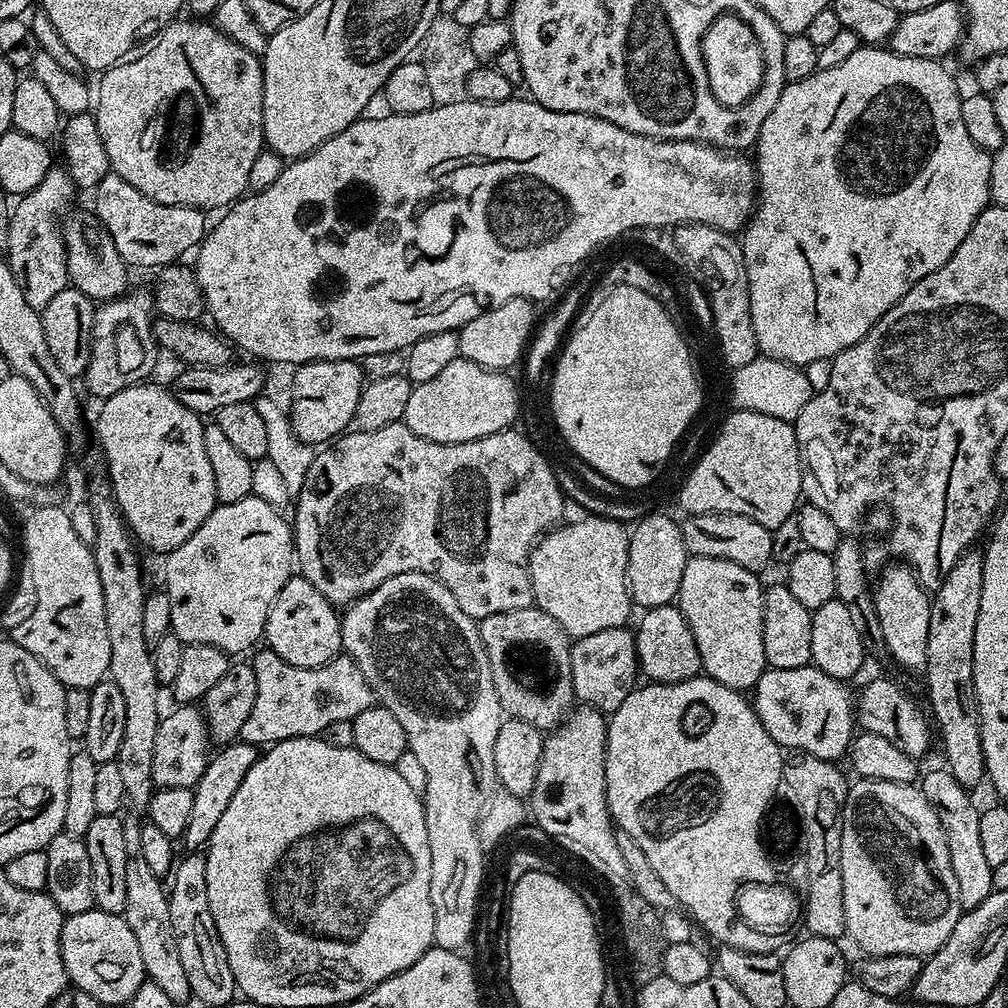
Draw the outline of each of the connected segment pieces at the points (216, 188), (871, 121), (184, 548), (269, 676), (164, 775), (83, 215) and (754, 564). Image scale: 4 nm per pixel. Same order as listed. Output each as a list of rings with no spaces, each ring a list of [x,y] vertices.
[[[177,18],[163,29],[155,37],[153,46],[149,52],[144,52],[141,56],[133,55],[123,62],[116,64],[113,68],[107,69],[100,80],[100,89],[94,92],[94,115],[98,134],[102,134],[102,146],[106,146],[106,158],[108,167],[117,176],[121,176],[134,190],[146,194],[159,204],[180,204],[183,208],[208,208],[227,209],[236,203],[248,192],[250,182],[250,169],[254,163],[254,158],[265,151],[264,142],[264,115],[262,114],[262,94],[264,93],[264,66],[261,57],[250,54],[250,50],[242,50],[238,42],[226,38],[217,30],[216,25],[205,22],[200,18]]]
[[[862,46],[858,50],[854,50],[854,54],[850,54],[850,58],[846,58],[846,62],[842,62],[838,66],[822,68],[814,74],[810,74],[810,78],[802,78],[801,80],[785,83],[782,94],[778,98],[778,106],[774,106],[774,110],[770,110],[770,114],[766,114],[766,122],[762,122],[762,130],[758,134],[754,145],[754,153],[756,152],[756,156],[754,155],[754,167],[756,169],[758,203],[742,232],[744,269],[748,275],[748,289],[750,290],[750,318],[754,322],[754,334],[756,335],[760,352],[765,357],[773,360],[784,360],[787,364],[809,366],[808,364],[816,364],[819,360],[824,360],[824,362],[831,361],[832,357],[838,355],[842,350],[854,346],[880,321],[882,314],[886,314],[894,307],[915,284],[922,282],[922,278],[926,278],[926,274],[934,274],[934,270],[938,270],[938,266],[942,266],[947,262],[950,254],[954,254],[954,250],[958,250],[958,246],[962,246],[962,238],[966,238],[966,234],[970,234],[970,226],[974,226],[978,214],[982,214],[982,210],[989,207],[990,197],[992,195],[992,191],[990,190],[992,156],[985,152],[983,148],[977,146],[974,138],[970,138],[970,134],[966,130],[966,125],[962,123],[962,110],[960,109],[962,92],[956,89],[955,78],[943,68],[944,66],[938,60],[899,56],[884,46]]]
[[[254,495],[229,504],[217,503],[216,509],[210,514],[210,518],[206,518],[206,522],[202,522],[202,526],[198,526],[198,530],[194,530],[194,534],[190,534],[190,538],[186,538],[186,542],[182,542],[182,546],[178,546],[178,550],[167,553],[163,557],[164,584],[162,584],[162,588],[170,598],[171,633],[176,635],[183,645],[205,644],[206,646],[221,648],[223,652],[235,654],[235,652],[244,652],[247,648],[253,647],[252,649],[255,649],[257,647],[255,644],[261,643],[270,606],[274,602],[274,598],[278,598],[278,590],[282,590],[282,586],[286,586],[286,582],[294,574],[294,532],[289,521],[287,524],[280,517],[280,512],[281,509],[277,505]]]
[[[271,650],[263,651],[257,651],[257,656],[250,660],[258,692],[254,708],[239,734],[243,743],[271,746],[295,736],[319,737],[330,722],[352,721],[362,710],[373,707],[372,687],[348,655],[337,656],[323,668],[299,668],[290,666],[290,662],[278,658]]]
[[[176,706],[173,712],[161,715],[154,739],[154,762],[151,763],[153,782],[157,789],[195,789],[210,759],[210,737],[205,715],[196,706]]]
[[[91,211],[75,212],[71,213],[70,220],[65,219],[62,224],[69,283],[93,302],[115,300],[129,289],[129,265],[124,263],[122,254],[118,254],[118,246],[114,246],[104,225]]]
[[[703,512],[697,516],[689,515],[685,520],[688,521],[683,521],[680,529],[691,555],[729,560],[757,574],[763,573],[763,568],[772,560],[773,533],[754,522],[754,518],[733,512]]]

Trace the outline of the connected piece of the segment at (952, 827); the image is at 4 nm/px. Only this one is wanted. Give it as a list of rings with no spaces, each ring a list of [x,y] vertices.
[[[940,766],[933,772],[928,772],[919,777],[918,787],[924,797],[934,806],[938,814],[938,822],[942,822],[942,830],[946,834],[946,842],[950,850],[950,866],[954,866],[954,878],[958,882],[958,902],[961,909],[967,910],[986,902],[992,890],[992,867],[986,862],[982,851],[982,841],[978,822],[981,809],[971,800],[969,789],[963,788],[949,772],[947,767]]]

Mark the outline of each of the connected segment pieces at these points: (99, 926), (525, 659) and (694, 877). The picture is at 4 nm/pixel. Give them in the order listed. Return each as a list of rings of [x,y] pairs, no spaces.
[[[94,907],[82,914],[65,916],[60,945],[71,987],[90,994],[101,1006],[127,1005],[138,994],[146,975],[138,941],[123,915]]]
[[[535,606],[490,614],[485,620],[479,621],[478,627],[482,646],[486,650],[486,658],[490,662],[490,674],[494,678],[494,690],[498,694],[501,713],[513,720],[530,722],[530,726],[541,730],[558,727],[574,704],[570,674],[573,641],[566,629],[558,626],[558,622],[550,618],[550,614]]]
[[[703,674],[676,684],[648,682],[645,685],[645,688],[643,686],[633,688],[632,693],[622,702],[622,706],[618,706],[618,710],[611,713],[608,720],[608,745],[604,765],[606,766],[608,810],[612,814],[615,827],[626,830],[630,837],[638,842],[638,846],[650,860],[655,873],[666,884],[666,889],[674,894],[679,907],[699,927],[701,924],[714,939],[721,940],[719,942],[721,945],[737,948],[743,952],[776,952],[783,949],[793,939],[791,936],[796,932],[796,924],[798,928],[801,923],[802,896],[776,873],[776,868],[772,865],[773,857],[762,839],[762,825],[770,812],[768,803],[775,798],[776,791],[781,791],[782,788],[785,753],[780,745],[774,742],[774,738],[766,734],[766,726],[762,726],[755,707],[749,701],[747,704],[740,697],[743,695],[735,688],[722,686]]]

